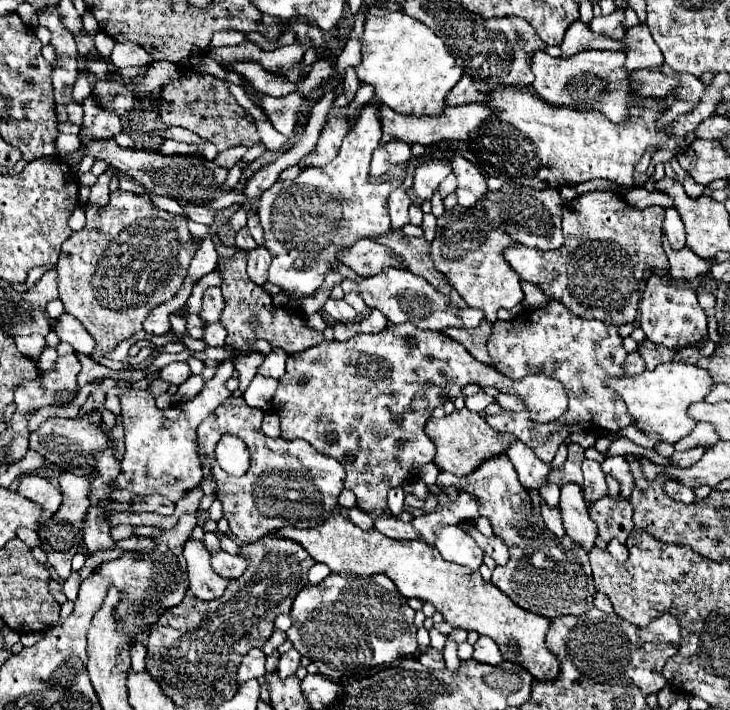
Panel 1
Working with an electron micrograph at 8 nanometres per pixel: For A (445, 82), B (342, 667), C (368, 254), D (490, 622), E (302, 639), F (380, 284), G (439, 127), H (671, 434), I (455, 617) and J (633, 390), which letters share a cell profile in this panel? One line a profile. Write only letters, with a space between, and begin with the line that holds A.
A
B E
C
D I
F
G
H J

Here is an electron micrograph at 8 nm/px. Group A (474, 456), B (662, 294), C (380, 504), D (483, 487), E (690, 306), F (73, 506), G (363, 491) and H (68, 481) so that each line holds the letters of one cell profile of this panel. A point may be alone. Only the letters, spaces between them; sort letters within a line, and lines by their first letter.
A
B E
C G
D
F H

